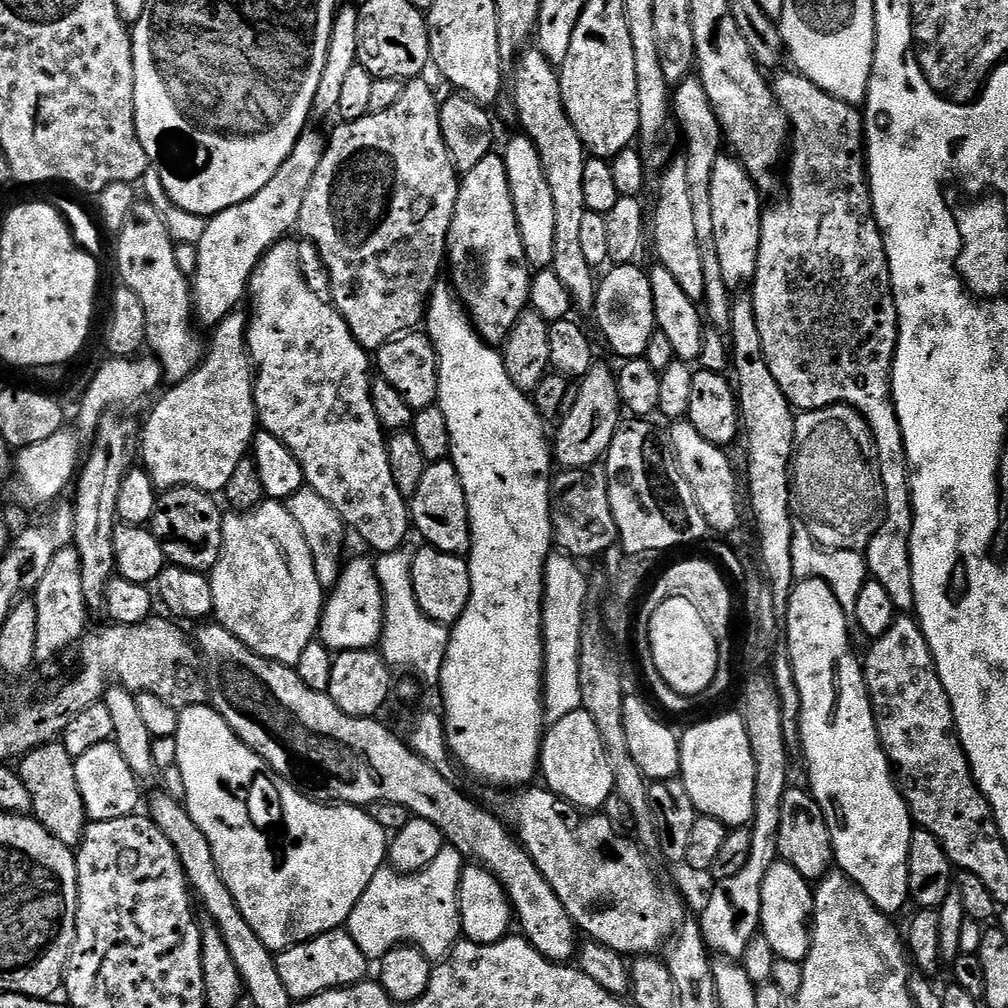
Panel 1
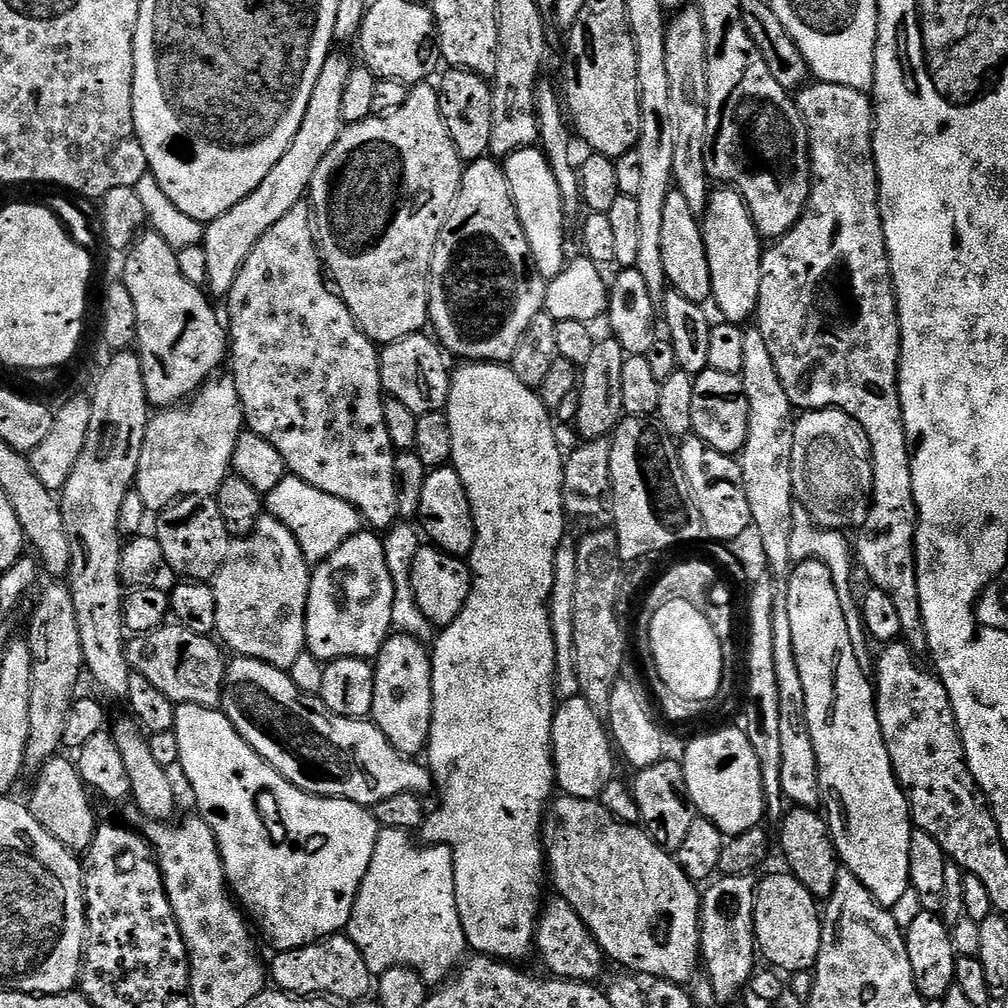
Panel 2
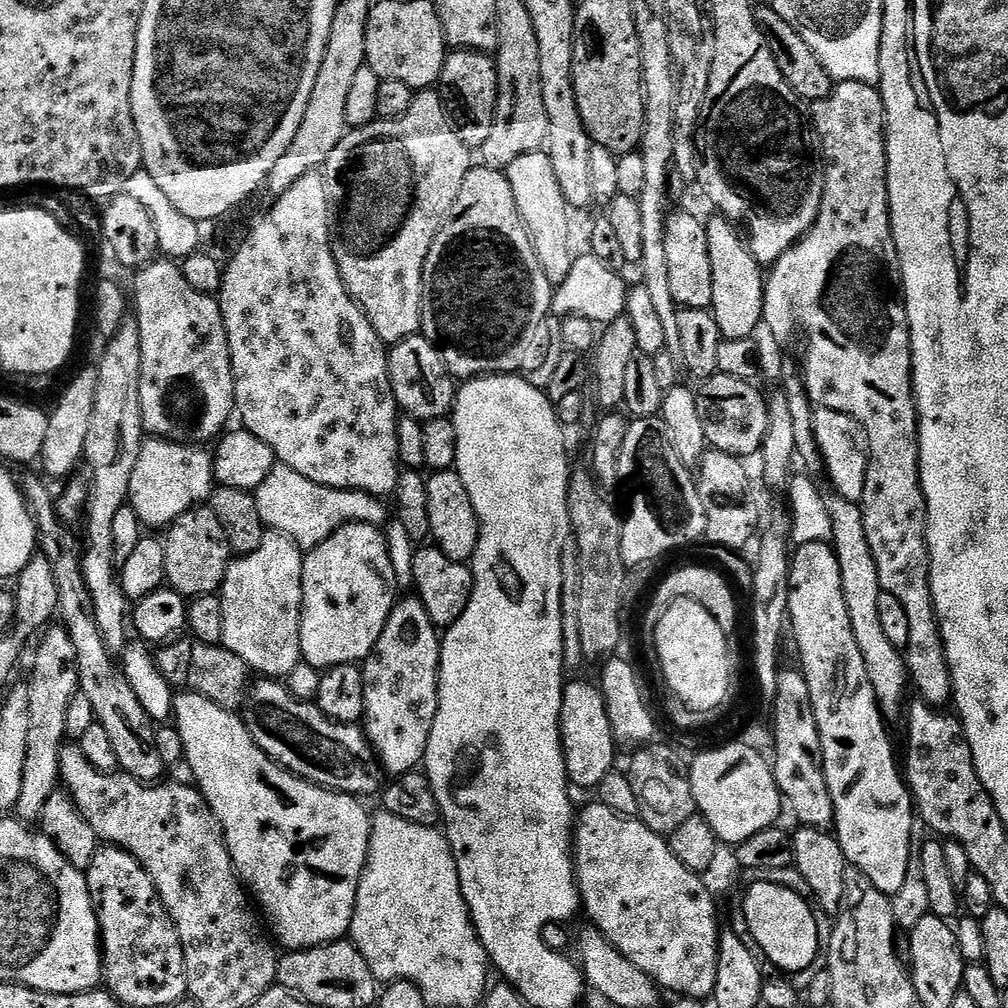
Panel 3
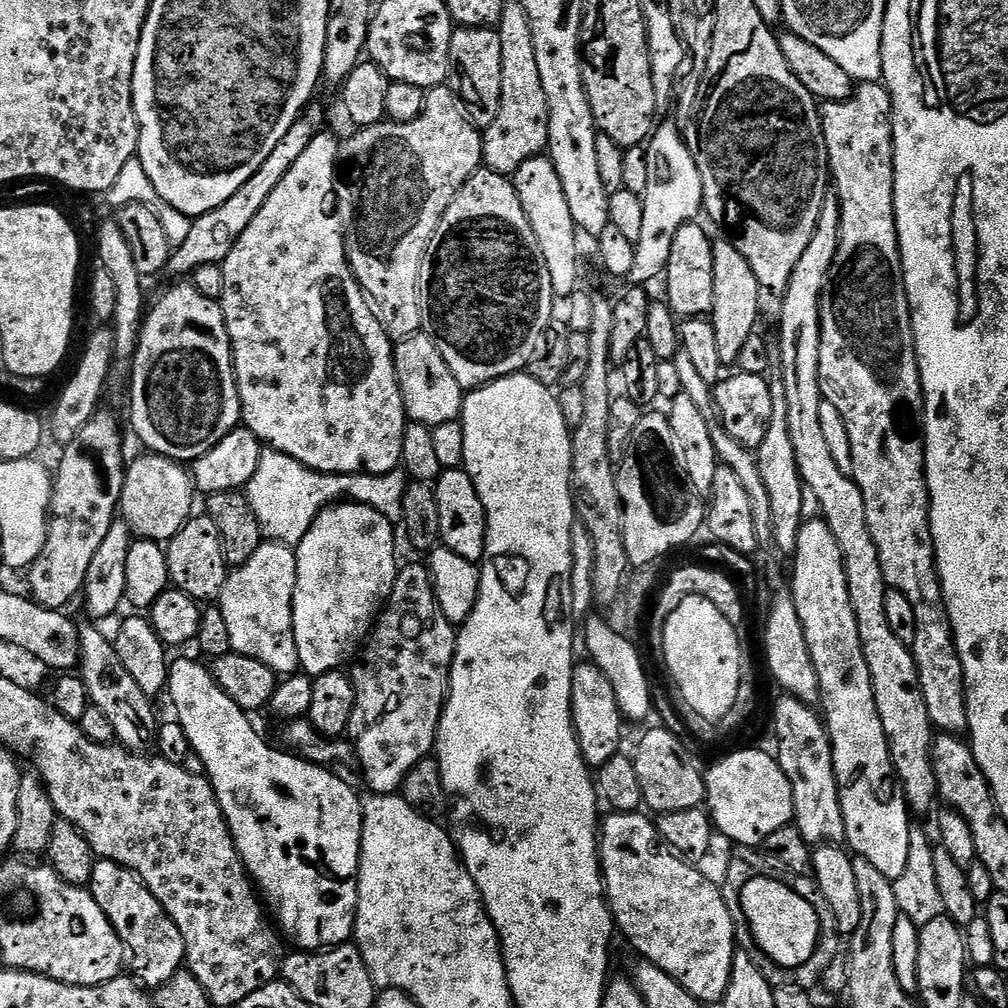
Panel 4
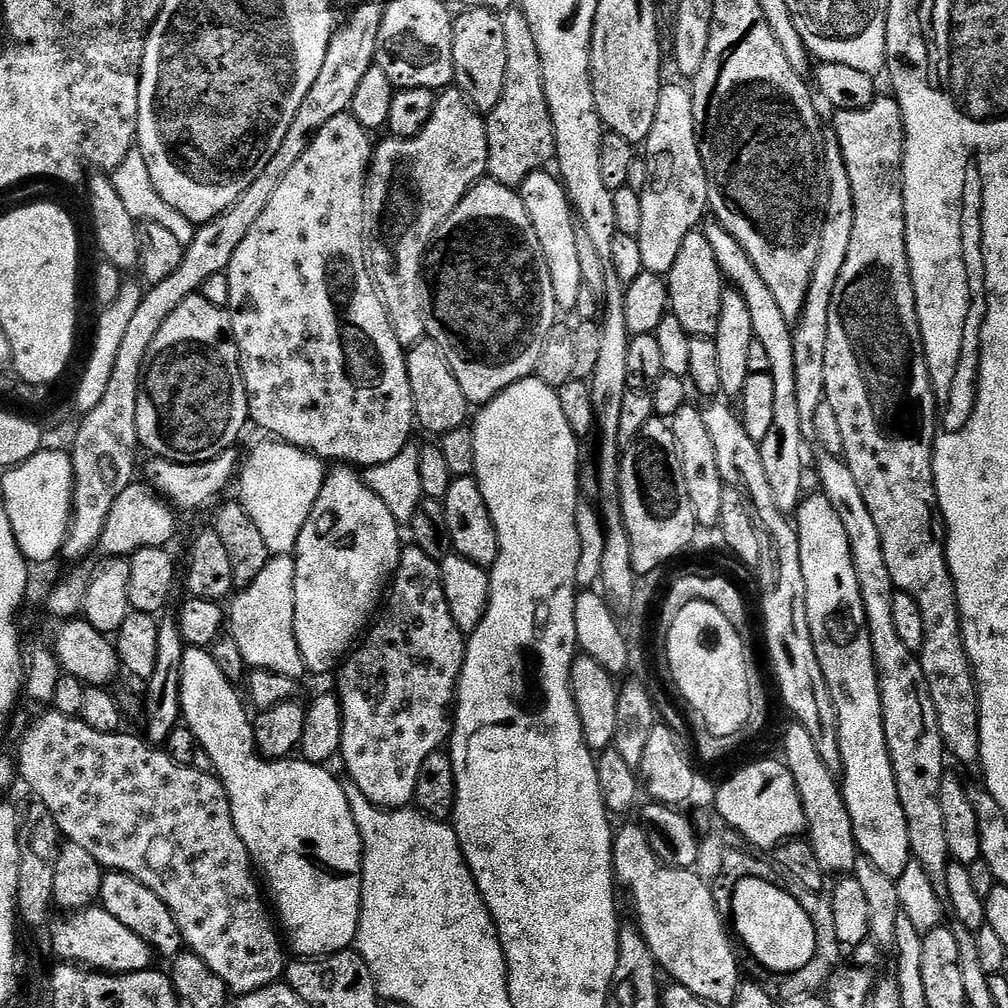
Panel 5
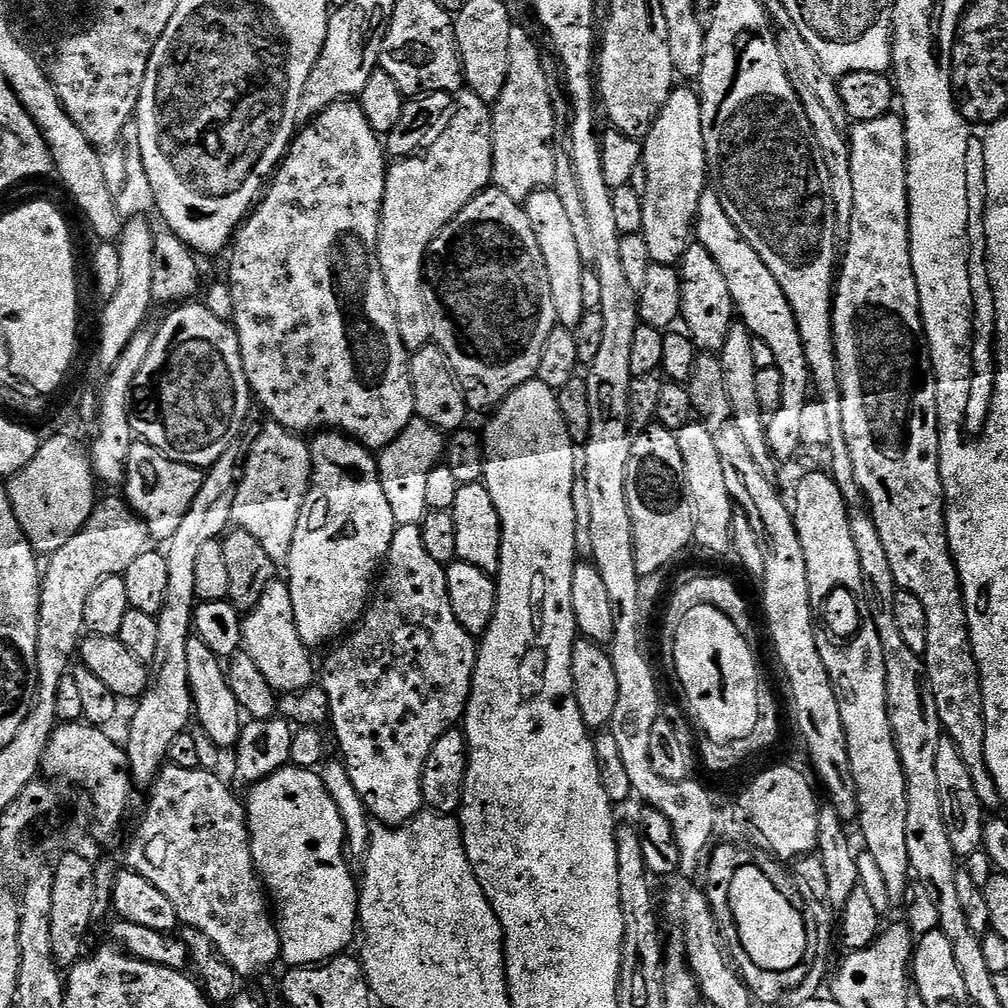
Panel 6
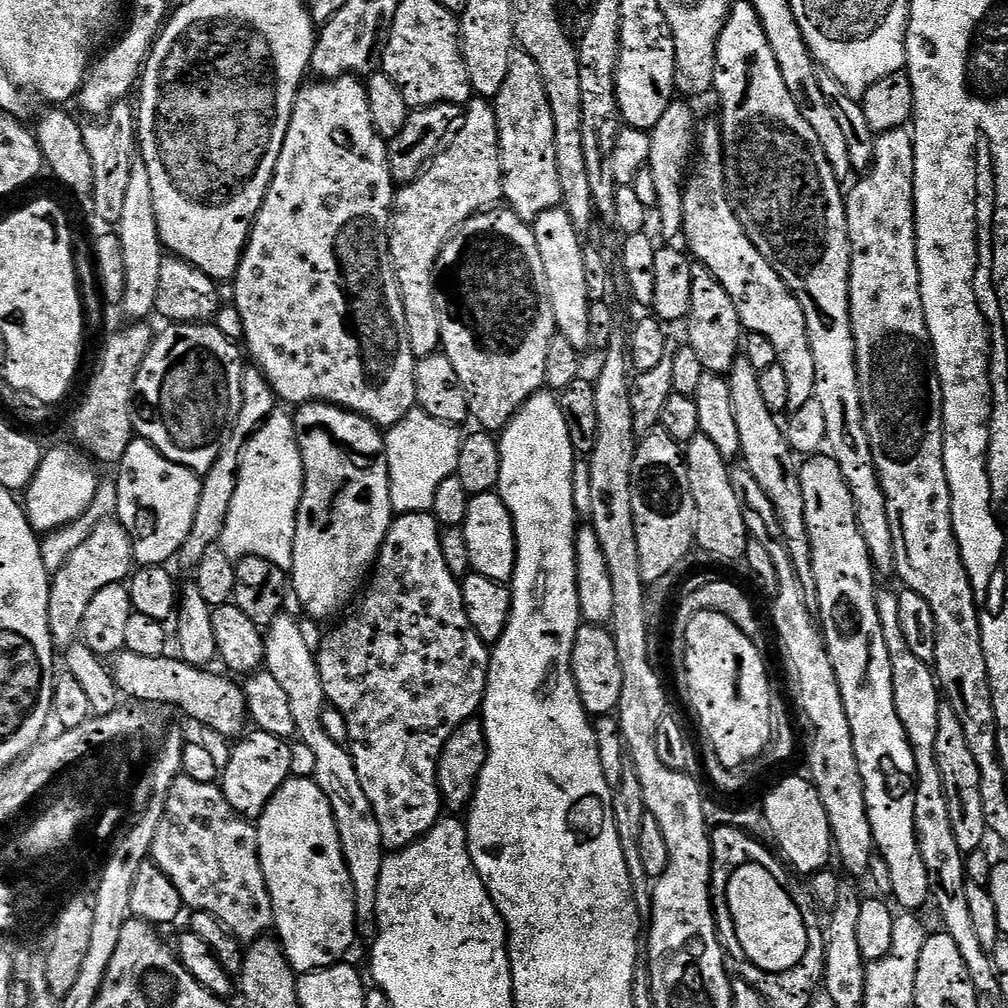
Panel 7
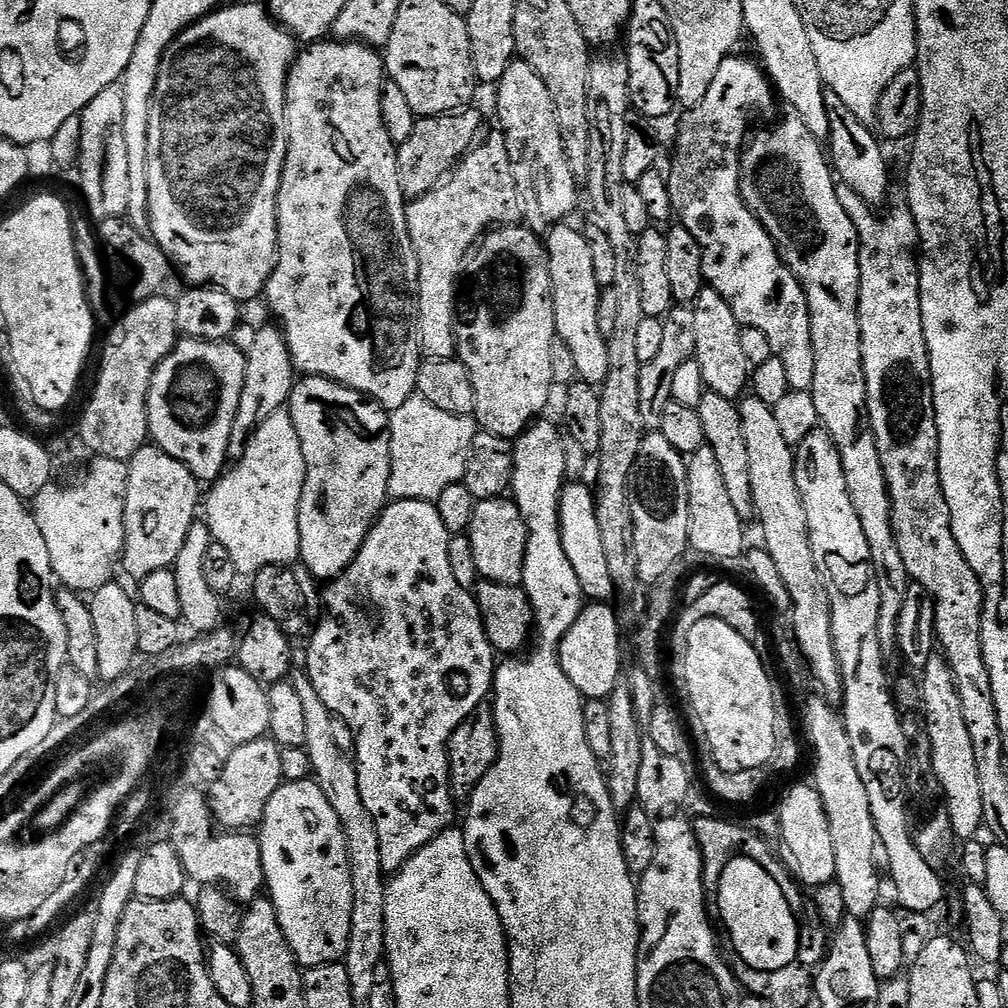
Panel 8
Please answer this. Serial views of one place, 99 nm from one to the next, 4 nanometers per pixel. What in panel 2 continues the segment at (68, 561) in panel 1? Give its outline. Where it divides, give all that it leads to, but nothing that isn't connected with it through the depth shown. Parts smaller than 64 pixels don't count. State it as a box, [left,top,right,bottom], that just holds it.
[24,582,85,773]

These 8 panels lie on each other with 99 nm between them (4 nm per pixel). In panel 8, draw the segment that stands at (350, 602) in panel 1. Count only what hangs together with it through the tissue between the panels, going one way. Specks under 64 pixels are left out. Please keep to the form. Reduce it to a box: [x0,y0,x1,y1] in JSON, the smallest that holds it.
[286,376,390,582]

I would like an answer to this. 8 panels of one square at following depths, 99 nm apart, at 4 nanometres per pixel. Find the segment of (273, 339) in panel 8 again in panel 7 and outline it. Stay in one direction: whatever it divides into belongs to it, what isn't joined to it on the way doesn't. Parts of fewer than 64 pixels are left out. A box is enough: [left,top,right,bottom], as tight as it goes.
[178,366,278,570]

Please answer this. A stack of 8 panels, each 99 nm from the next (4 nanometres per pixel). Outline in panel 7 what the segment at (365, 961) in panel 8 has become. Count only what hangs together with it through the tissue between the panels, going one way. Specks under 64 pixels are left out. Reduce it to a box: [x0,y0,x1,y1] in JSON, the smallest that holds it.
[264,615,386,934]

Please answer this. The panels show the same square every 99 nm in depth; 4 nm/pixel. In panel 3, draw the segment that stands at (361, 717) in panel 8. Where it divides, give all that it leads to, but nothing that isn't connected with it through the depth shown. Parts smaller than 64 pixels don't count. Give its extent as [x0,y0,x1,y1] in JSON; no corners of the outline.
[363,598,441,778]

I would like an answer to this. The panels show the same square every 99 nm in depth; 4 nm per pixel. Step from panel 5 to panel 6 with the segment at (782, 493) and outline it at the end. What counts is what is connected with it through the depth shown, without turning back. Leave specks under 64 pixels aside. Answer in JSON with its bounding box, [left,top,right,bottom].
[694,194,813,461]

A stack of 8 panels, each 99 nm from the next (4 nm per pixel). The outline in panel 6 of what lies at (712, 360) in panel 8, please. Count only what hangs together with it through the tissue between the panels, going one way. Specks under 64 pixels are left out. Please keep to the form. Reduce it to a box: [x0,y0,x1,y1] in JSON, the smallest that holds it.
[678,242,737,354]

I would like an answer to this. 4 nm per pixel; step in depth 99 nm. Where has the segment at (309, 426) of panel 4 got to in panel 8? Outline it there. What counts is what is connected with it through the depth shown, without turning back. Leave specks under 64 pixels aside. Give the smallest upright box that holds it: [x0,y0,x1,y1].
[262,38,422,409]

